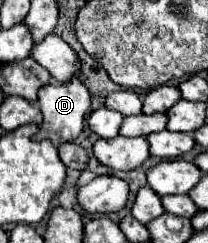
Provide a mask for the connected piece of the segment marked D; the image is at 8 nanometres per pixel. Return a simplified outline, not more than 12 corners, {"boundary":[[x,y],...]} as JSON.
{"boundary":[[78,78],[42,86],[44,136],[54,146],[76,140],[90,112]]}

